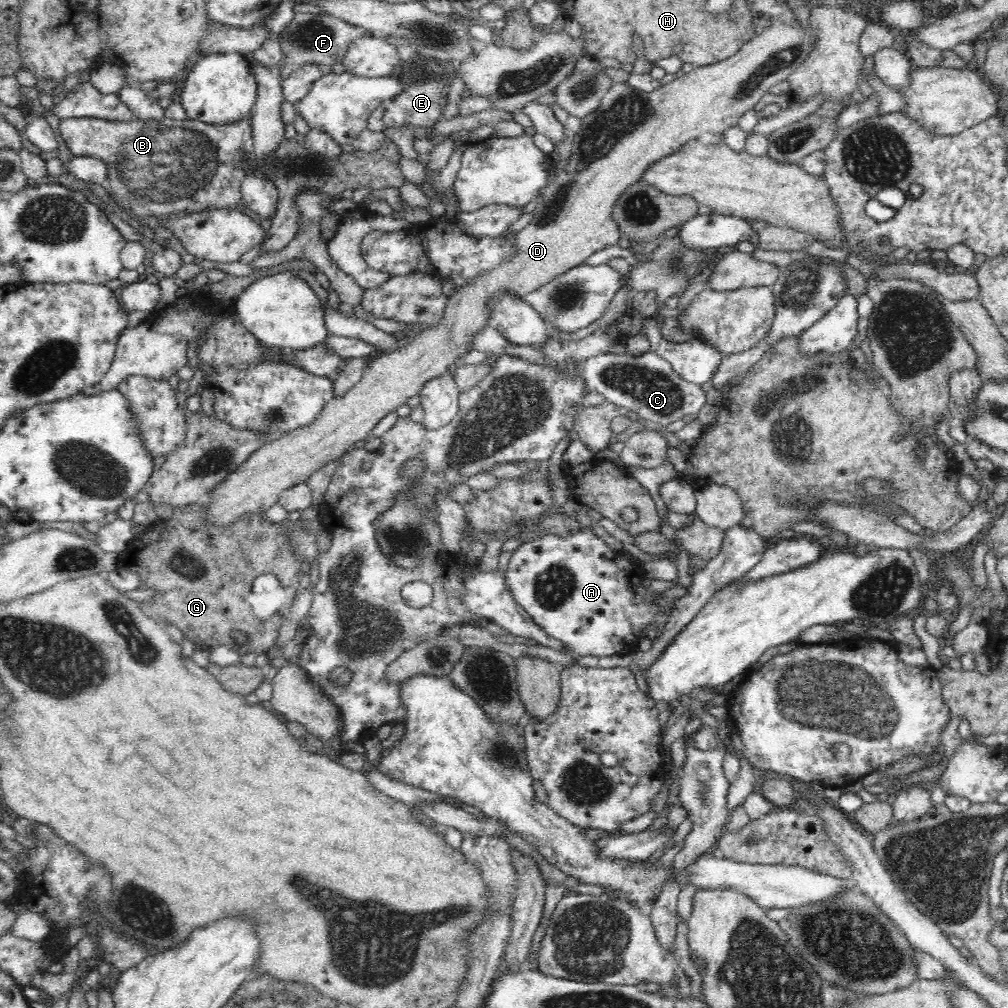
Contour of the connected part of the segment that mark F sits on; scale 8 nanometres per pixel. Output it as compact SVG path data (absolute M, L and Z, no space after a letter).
M296 12L293 14L290 22L282 28L278 35L278 43L280 43L282 51L284 51L284 58L282 58L282 61L278 64L278 68L276 68L275 71L278 72L280 80L284 80L290 76L291 72L307 64L333 65L338 64L338 62L342 63L349 44L355 38L365 36L380 37L388 41L398 49L403 61L416 57L414 49L416 45L412 45L412 43L407 42L407 40L403 42L403 40L397 40L397 38L389 38L389 36L382 34L382 32L372 32L363 26L350 24L326 12L318 12L316 14L310 12Z

